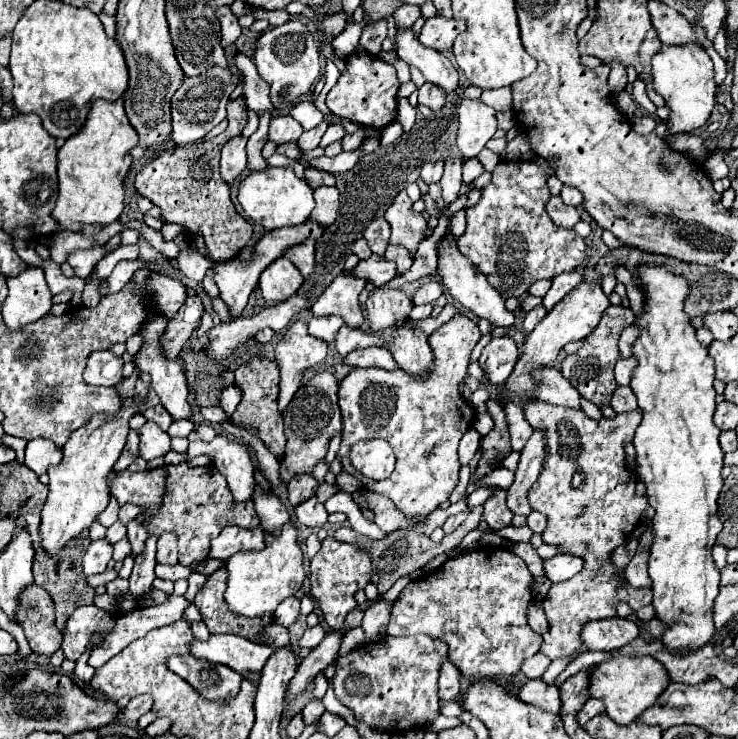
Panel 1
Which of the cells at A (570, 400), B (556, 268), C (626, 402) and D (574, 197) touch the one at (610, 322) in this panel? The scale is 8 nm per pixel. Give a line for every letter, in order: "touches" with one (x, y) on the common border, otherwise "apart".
A: touches (570, 383)
B: apart
C: touches (612, 394)
D: apart

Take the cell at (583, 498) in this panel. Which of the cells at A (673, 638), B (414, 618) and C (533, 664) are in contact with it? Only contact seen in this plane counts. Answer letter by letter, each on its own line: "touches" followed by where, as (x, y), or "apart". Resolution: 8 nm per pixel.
A: touches (639, 423)
B: touches (541, 643)
C: touches (545, 655)

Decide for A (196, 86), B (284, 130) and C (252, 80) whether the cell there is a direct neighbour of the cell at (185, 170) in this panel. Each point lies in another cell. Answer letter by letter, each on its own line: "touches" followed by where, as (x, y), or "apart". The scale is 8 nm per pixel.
A: touches (189, 144)
B: apart
C: touches (245, 102)

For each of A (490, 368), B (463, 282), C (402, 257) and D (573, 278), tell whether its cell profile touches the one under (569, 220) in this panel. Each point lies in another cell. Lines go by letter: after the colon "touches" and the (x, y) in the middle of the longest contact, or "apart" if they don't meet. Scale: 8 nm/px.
A: apart
B: apart
C: apart
D: apart

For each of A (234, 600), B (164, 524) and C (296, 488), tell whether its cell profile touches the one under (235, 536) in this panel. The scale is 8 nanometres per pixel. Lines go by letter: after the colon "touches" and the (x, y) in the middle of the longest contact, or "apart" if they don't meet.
A: touches (250, 550)
B: touches (224, 528)
C: apart

